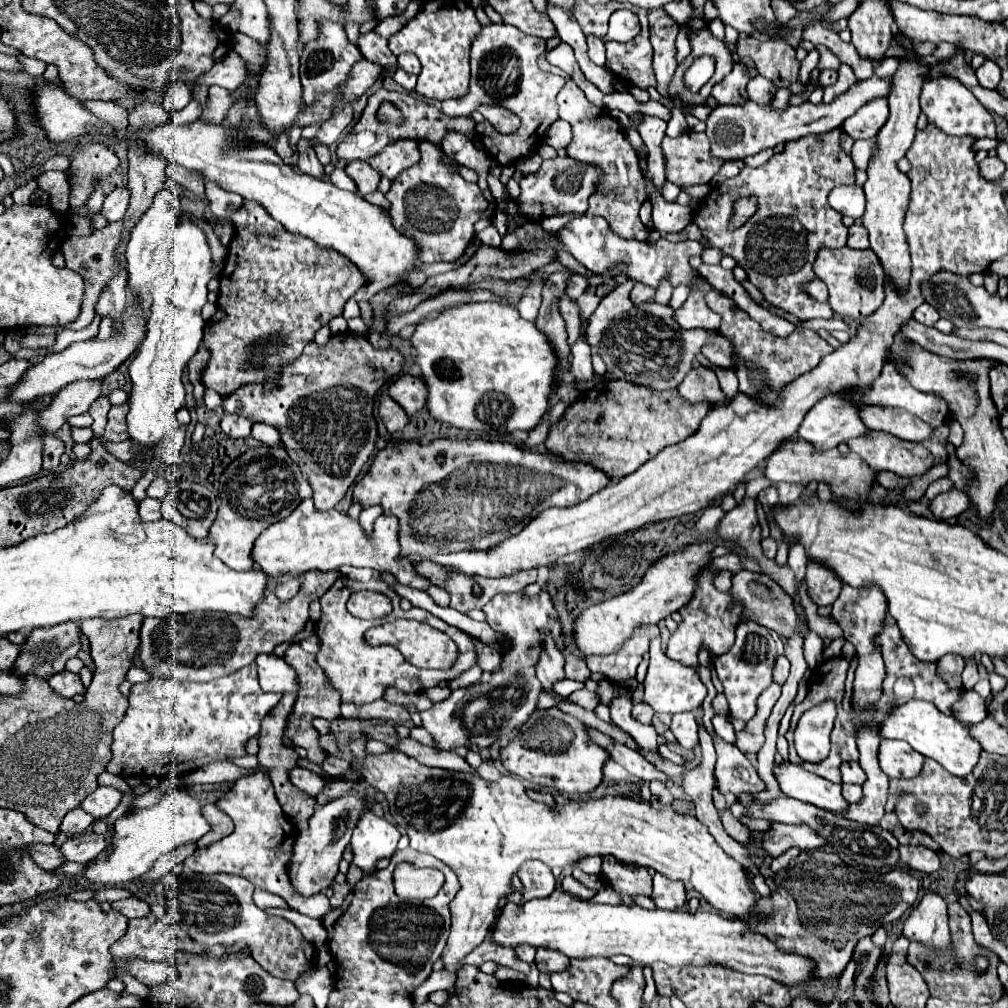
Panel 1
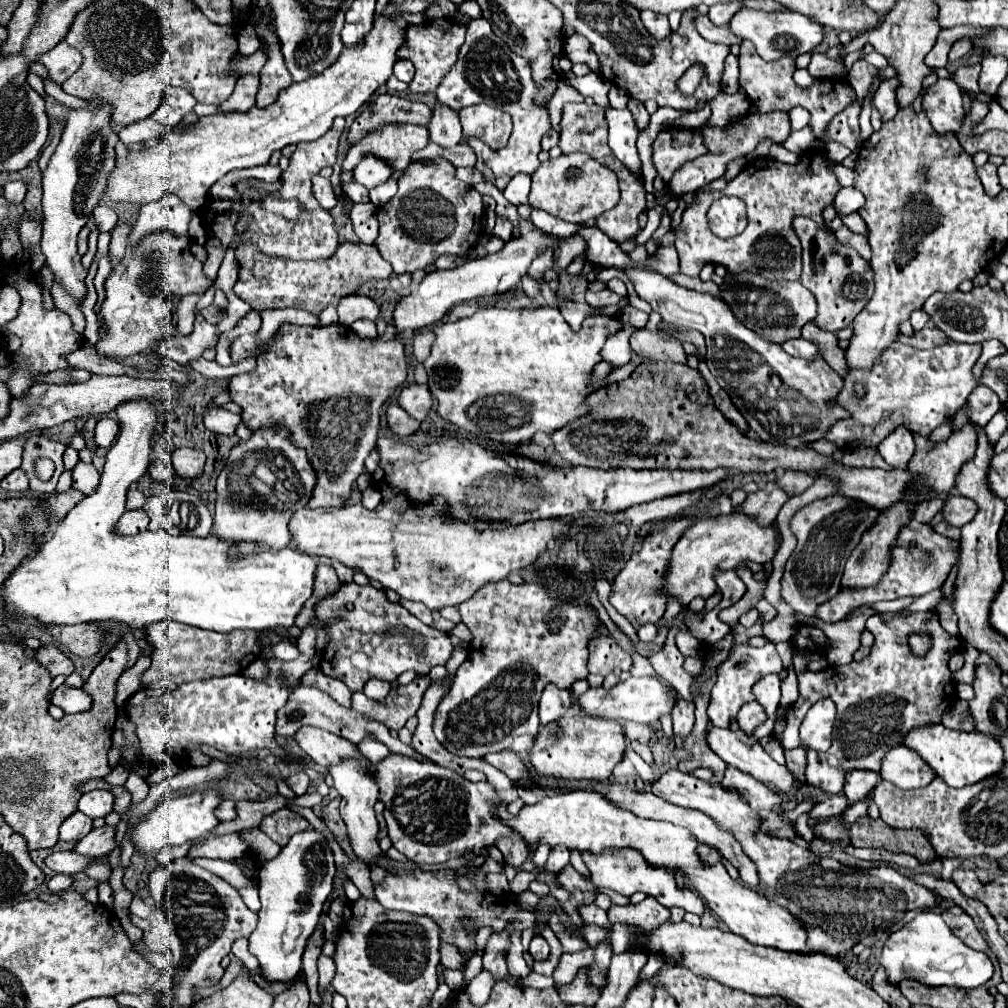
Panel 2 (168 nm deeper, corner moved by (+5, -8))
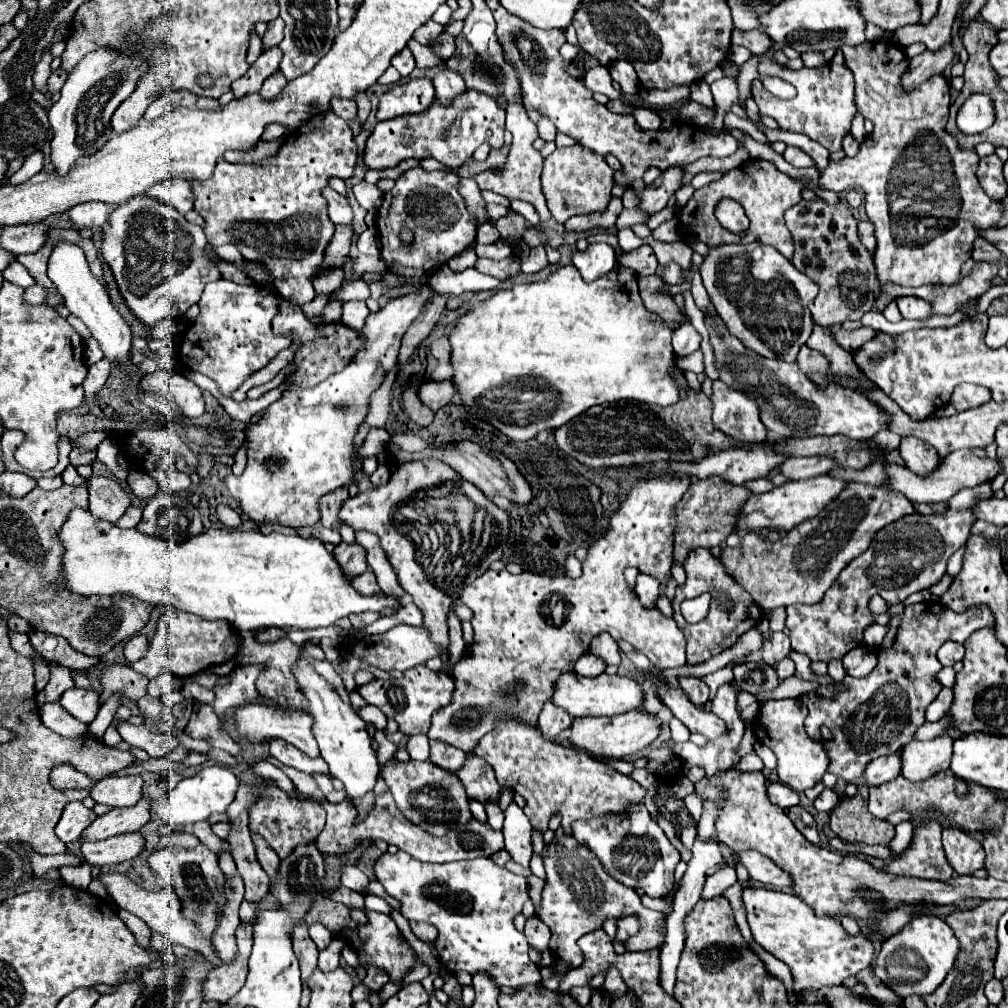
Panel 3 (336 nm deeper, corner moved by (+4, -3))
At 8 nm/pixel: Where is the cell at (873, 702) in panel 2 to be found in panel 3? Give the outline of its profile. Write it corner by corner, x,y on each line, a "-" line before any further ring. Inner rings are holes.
934,601
934,611
930,603
908,605
906,611
898,617
892,617
888,625
888,635
878,649
878,667
864,679
846,677
842,683
846,691
838,693
830,687
830,675
816,675
810,669
810,659
792,651
788,657
796,663
796,677
800,679
818,679
822,689
802,695
802,701
808,707
806,731
814,739
822,739
820,727
828,725
834,733
832,741
824,741
824,747
830,757
828,771
838,775
848,783
862,781
862,773
870,761
880,755
896,753
900,747
908,745
920,725
924,725
924,711
936,699
942,685
938,685
932,675
942,669
936,659
936,651
946,641
964,643
974,631
994,625
994,613
988,605
968,607
962,613
956,613
942,603

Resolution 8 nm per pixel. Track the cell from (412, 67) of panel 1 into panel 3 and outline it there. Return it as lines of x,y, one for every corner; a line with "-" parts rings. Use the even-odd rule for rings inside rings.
404,47
394,59
392,59
392,65
398,69
398,73
400,75
410,75
412,71
414,71
414,67
416,67
416,63
414,63
414,55
412,55
412,51
408,49
408,47

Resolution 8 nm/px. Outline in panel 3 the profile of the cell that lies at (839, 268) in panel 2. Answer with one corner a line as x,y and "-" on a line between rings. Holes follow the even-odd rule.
820,197
816,201
802,199
786,211
786,227
794,239
792,265
820,287
818,297
810,303
814,323
820,327
832,327
846,319
862,319
862,315
874,307
878,279
872,253
860,243
856,217
848,205
830,205

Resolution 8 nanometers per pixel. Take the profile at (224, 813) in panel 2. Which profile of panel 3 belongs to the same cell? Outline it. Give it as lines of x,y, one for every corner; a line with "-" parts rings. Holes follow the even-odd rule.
252,835
252,841
254,841
254,845
256,845
258,861
262,863
262,867
266,869
266,873
268,873
270,877
276,875
276,873
278,873
278,867
280,867
280,859
278,859
278,855
276,855
272,849
266,849
262,837
254,837
254,835

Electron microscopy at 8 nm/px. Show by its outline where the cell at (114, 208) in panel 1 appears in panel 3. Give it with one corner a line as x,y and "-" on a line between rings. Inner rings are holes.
80,203
70,207
68,211
70,221
76,227
102,227
108,219
108,207
102,203

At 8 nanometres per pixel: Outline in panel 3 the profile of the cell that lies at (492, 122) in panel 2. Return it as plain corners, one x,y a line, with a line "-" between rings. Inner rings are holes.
474,89
456,95
450,105
442,105
434,99
422,113
378,121
366,143
364,163
368,169
388,169
396,167
404,159
434,157
448,167
462,167
482,143
488,143
494,149
504,145
504,119
506,113
496,105
496,101

